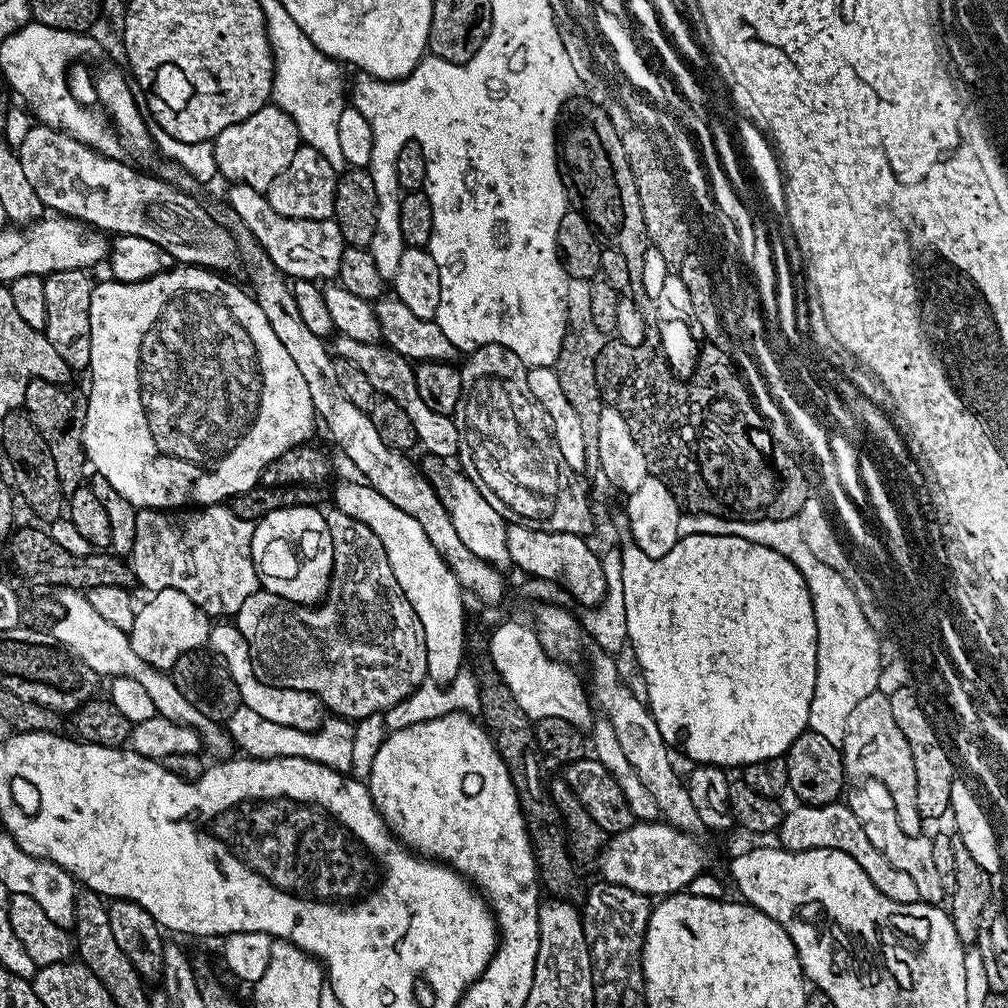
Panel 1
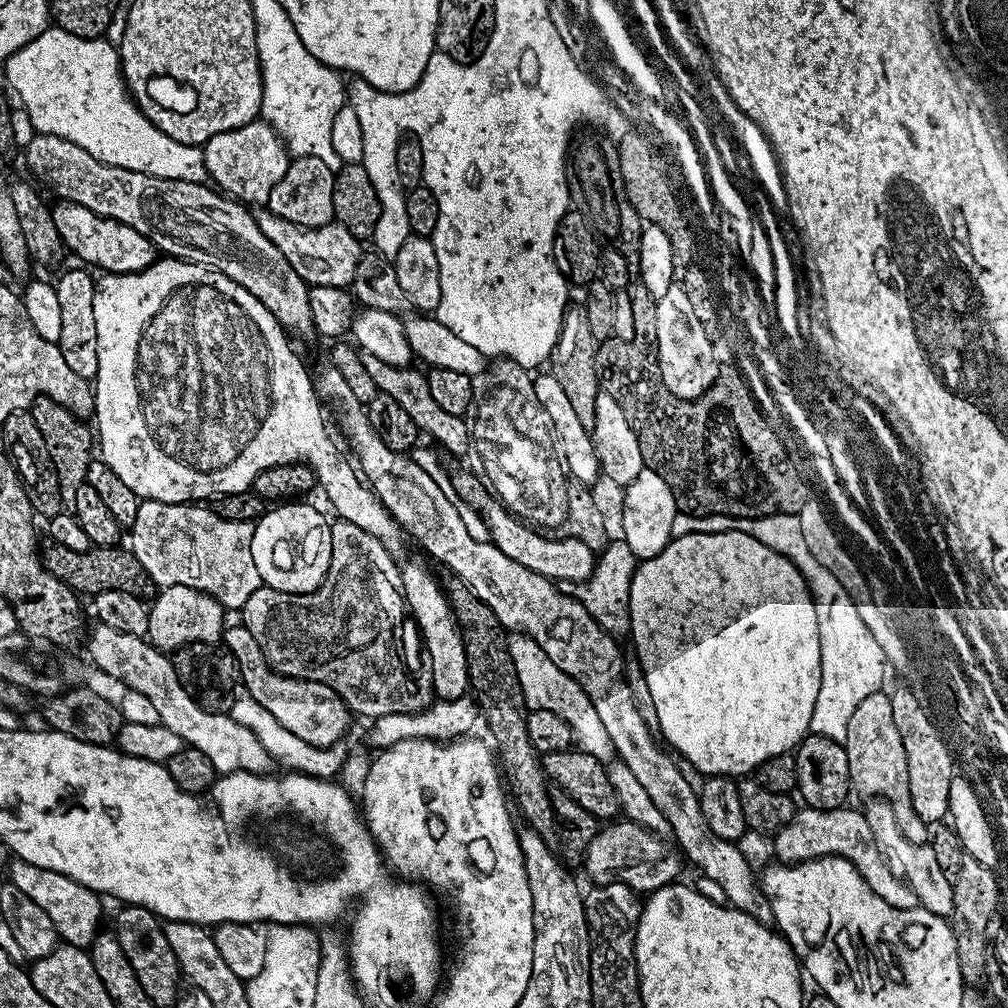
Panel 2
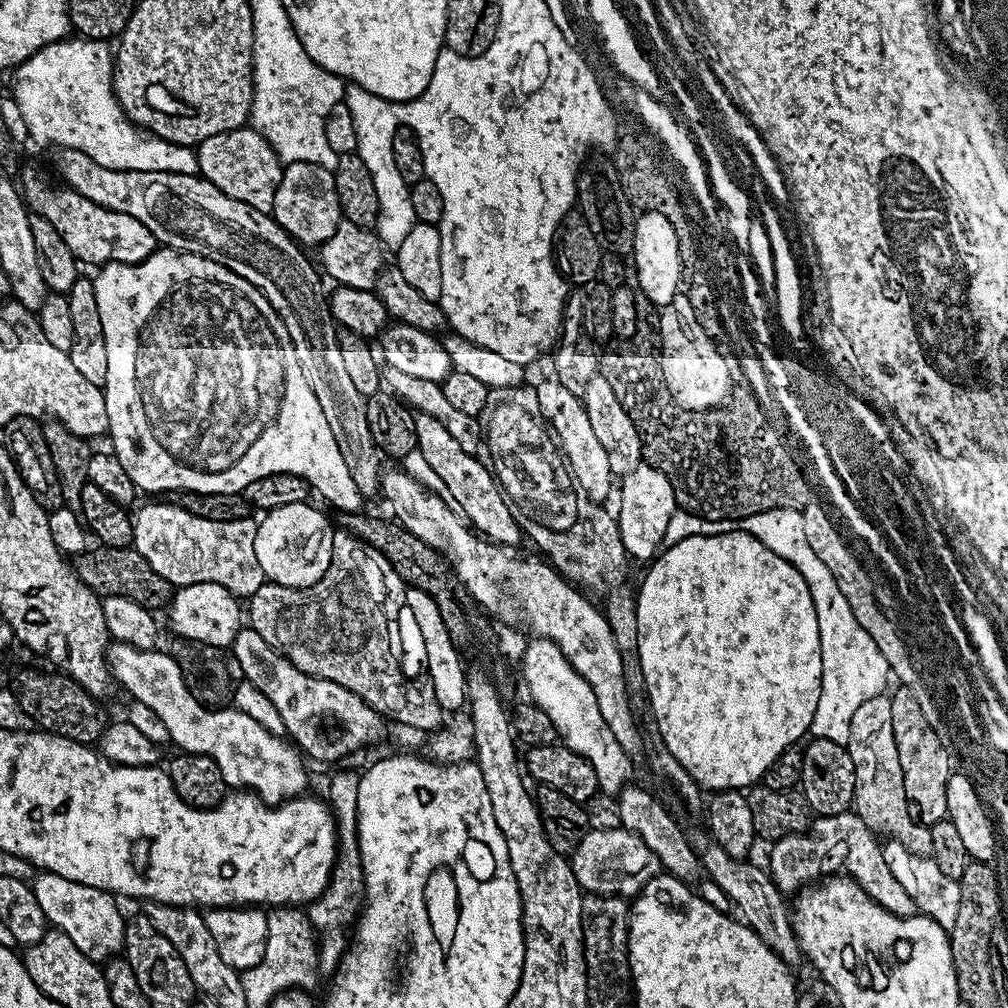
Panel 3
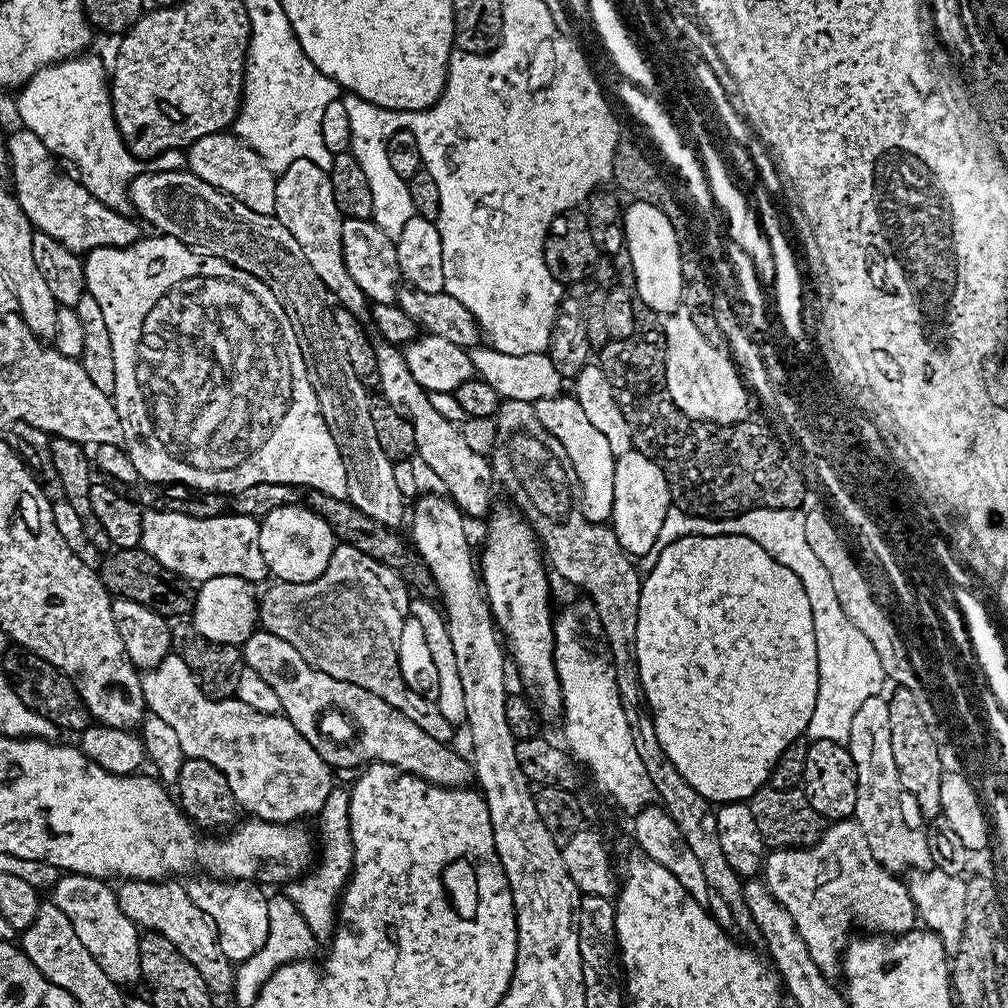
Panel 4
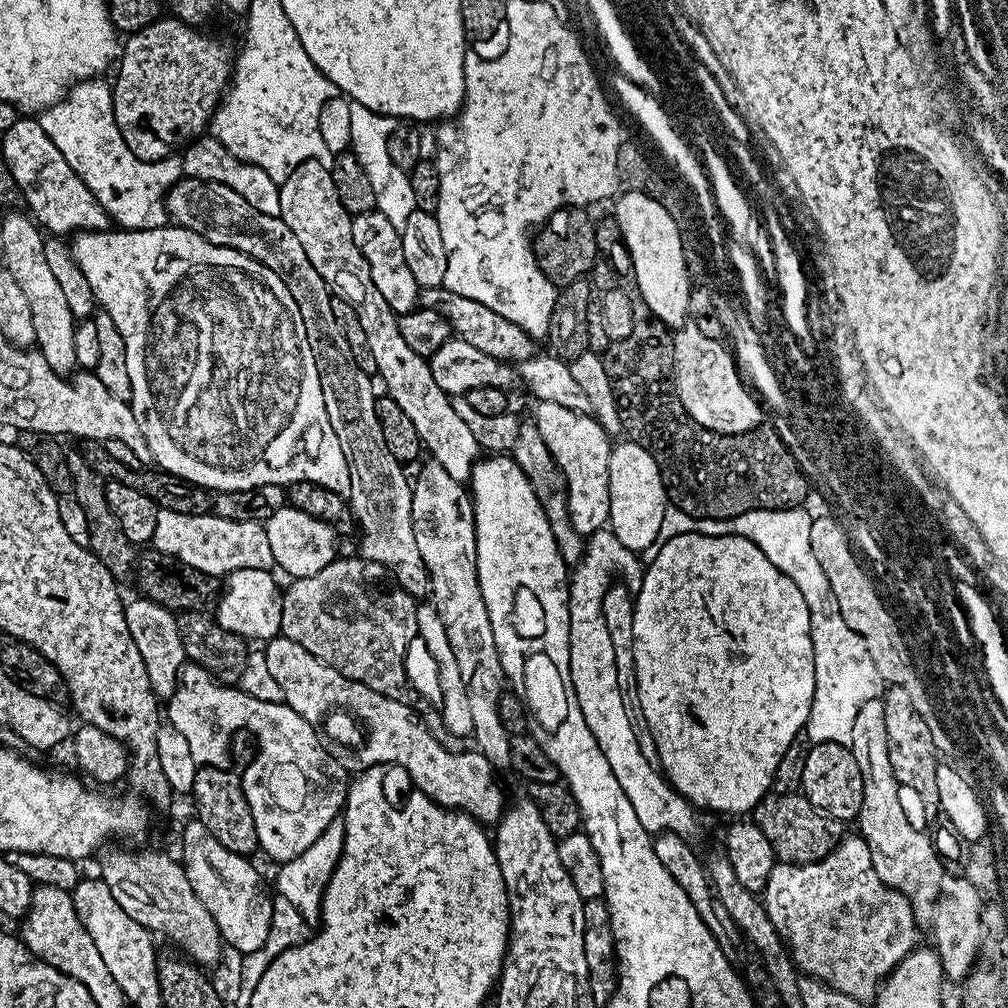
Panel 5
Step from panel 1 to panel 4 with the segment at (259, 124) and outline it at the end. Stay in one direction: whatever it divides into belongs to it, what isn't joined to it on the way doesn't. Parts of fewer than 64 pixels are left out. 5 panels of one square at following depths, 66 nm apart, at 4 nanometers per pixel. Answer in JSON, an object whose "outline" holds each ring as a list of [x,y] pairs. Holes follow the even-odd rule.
{"outline":[[[231,131],[206,134],[206,138],[198,138],[198,142],[188,145],[186,168],[202,178],[202,182],[245,203],[255,213],[275,216],[277,173],[271,172],[262,157],[248,144],[241,144]]]}

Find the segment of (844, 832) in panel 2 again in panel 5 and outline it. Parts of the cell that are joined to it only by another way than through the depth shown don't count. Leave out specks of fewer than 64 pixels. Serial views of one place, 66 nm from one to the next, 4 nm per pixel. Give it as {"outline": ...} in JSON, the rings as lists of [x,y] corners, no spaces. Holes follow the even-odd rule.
{"outline":[[[859,834],[845,835],[844,839],[836,845],[836,849],[830,854],[826,854],[826,858],[821,860],[815,860],[809,864],[782,864],[779,862],[773,864],[762,893],[762,903],[770,922],[776,928],[780,939],[784,941],[792,963],[801,973],[810,975],[822,983],[828,984],[834,990],[841,991],[842,994],[863,1002],[871,1001],[875,997],[881,983],[891,976],[893,970],[911,954],[918,944],[918,941],[916,941],[918,921],[916,915],[912,912],[912,903],[898,890],[886,886],[886,882],[882,882],[882,878],[878,878],[878,870],[874,870],[874,862],[870,862],[870,846],[866,846],[864,837]]]}

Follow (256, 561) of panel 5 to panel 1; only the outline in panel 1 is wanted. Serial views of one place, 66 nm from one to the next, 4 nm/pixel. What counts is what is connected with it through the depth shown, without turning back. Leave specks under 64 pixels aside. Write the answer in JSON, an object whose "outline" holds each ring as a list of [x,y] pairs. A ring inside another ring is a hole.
{"outline":[[[200,506],[196,512],[185,510],[161,510],[142,508],[134,517],[136,529],[132,532],[132,560],[130,567],[136,576],[136,584],[145,588],[145,593],[162,590],[182,590],[190,602],[194,602],[210,618],[232,618],[250,598],[261,591],[260,575],[252,561],[252,539],[256,524],[246,518],[238,518],[228,506]]]}

